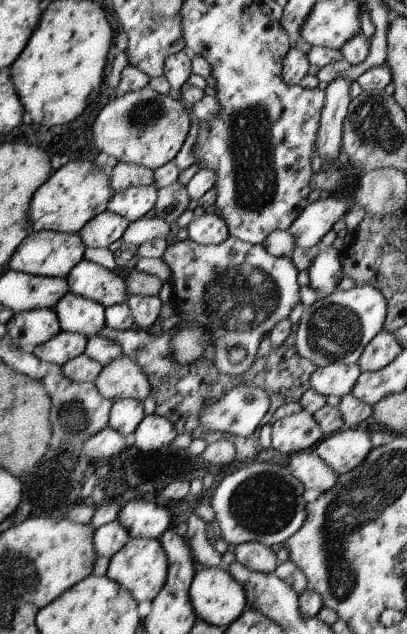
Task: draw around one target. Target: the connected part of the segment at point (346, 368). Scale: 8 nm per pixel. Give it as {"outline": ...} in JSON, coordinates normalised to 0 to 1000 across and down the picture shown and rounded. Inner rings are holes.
{"outline":[[[816,571],[771,584],[759,603],[774,618],[801,628],[811,623],[845,626],[865,617],[885,590],[877,573],[850,576]]]}

